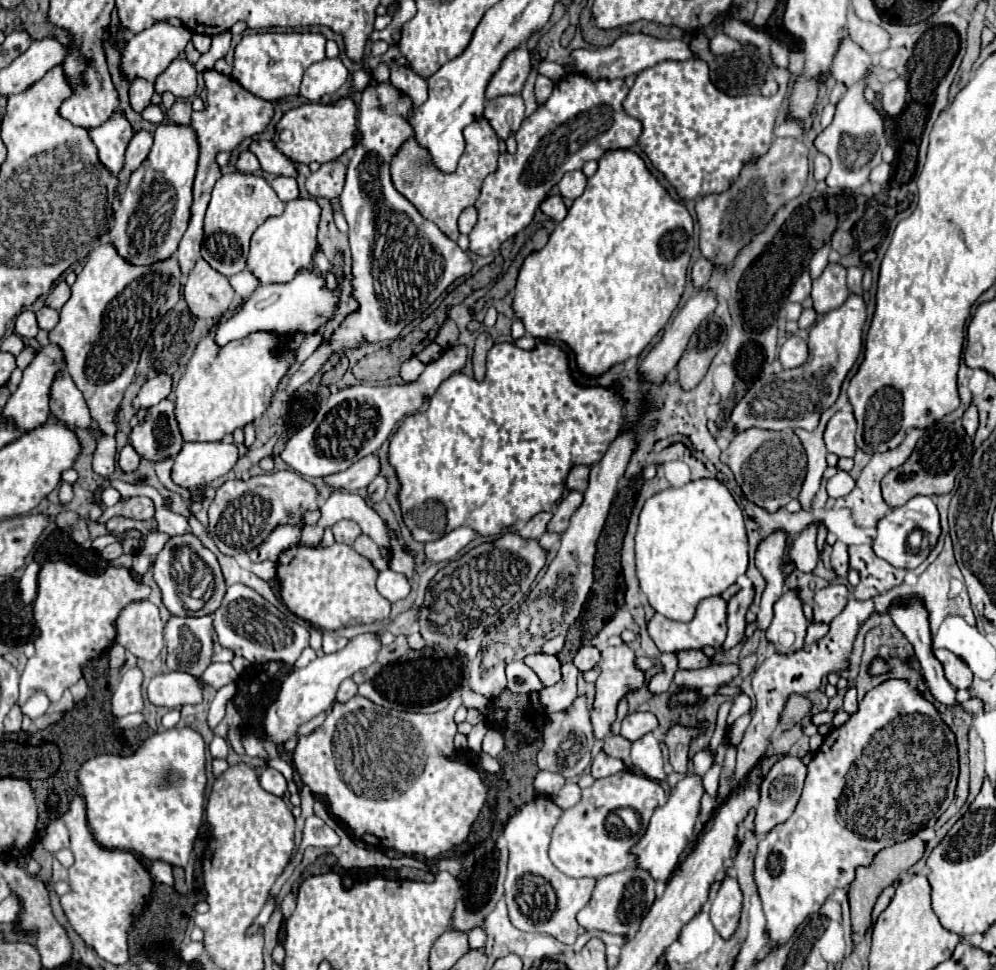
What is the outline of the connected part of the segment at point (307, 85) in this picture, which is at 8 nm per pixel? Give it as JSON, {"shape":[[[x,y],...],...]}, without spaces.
{"shape":[[[323,59],[313,63],[301,83],[301,95],[307,99],[321,99],[325,93],[335,93],[347,79],[347,67],[341,59]]]}

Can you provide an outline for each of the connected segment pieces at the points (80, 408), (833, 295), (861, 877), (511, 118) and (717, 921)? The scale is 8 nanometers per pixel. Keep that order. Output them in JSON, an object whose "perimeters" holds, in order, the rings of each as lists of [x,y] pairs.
{"perimeters":[[[[65,371],[59,373],[53,383],[51,413],[57,417],[57,421],[63,421],[73,429],[89,429],[93,425],[93,417],[89,415],[85,397]]],[[[829,263],[821,273],[821,277],[813,281],[811,299],[817,315],[825,315],[841,307],[841,303],[845,303],[845,299],[849,297],[845,277],[847,277],[847,271],[839,263]]],[[[915,835],[903,843],[895,843],[893,847],[887,847],[885,851],[879,851],[869,867],[859,867],[857,877],[849,887],[849,905],[851,905],[851,925],[857,935],[865,935],[865,931],[871,927],[871,909],[881,895],[881,891],[889,885],[893,885],[901,873],[905,873],[909,867],[913,867],[925,851],[925,843]]],[[[503,95],[489,99],[483,117],[489,121],[497,137],[501,141],[507,141],[509,135],[517,133],[517,127],[521,127],[525,119],[525,105],[521,95]]],[[[725,877],[715,899],[711,901],[711,923],[723,939],[731,939],[731,935],[739,927],[743,907],[743,891],[733,877]]]]}

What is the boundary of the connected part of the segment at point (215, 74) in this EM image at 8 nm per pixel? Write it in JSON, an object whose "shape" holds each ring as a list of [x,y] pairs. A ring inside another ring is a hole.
{"shape":[[[215,69],[203,71],[203,79],[205,79],[205,87],[207,87],[207,105],[201,113],[193,113],[193,117],[191,117],[191,127],[195,129],[197,141],[201,147],[199,167],[197,167],[195,185],[193,185],[191,221],[189,221],[189,227],[187,227],[187,231],[179,243],[179,249],[177,249],[177,259],[179,259],[183,275],[187,275],[193,269],[193,265],[199,257],[201,243],[203,243],[203,217],[205,217],[205,211],[209,205],[211,189],[213,189],[215,181],[221,177],[221,169],[215,161],[217,155],[221,151],[235,151],[243,143],[243,139],[263,133],[267,129],[267,125],[271,123],[271,119],[277,111],[277,105],[279,105],[279,101],[267,101],[267,99],[253,95],[251,91],[243,89],[233,77],[223,75]]]}

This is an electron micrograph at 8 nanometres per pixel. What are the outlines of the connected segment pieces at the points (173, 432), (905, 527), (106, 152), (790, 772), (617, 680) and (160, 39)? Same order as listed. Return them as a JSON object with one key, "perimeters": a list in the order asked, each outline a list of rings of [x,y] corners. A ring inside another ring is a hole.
{"perimeters":[[[[163,401],[155,407],[151,407],[147,411],[147,415],[131,429],[129,445],[137,451],[139,457],[153,461],[153,463],[159,463],[161,459],[177,455],[181,451],[183,439],[181,439],[181,431],[177,427],[177,421],[173,417],[173,403]],[[161,423],[165,423],[165,427],[167,427],[165,433],[167,433],[167,437],[171,437],[169,443],[163,443],[155,433],[155,429]]],[[[919,495],[907,501],[903,507],[893,509],[889,515],[883,515],[879,519],[877,535],[873,539],[873,551],[877,557],[885,559],[893,567],[915,569],[927,559],[927,555],[937,543],[939,533],[941,533],[941,527],[939,527],[939,513],[937,513],[935,501],[931,497]]],[[[117,111],[107,123],[101,127],[89,129],[91,141],[99,149],[99,161],[113,173],[119,175],[121,167],[125,165],[125,149],[133,137],[133,129],[125,115]]],[[[787,755],[783,759],[779,759],[769,773],[765,775],[765,779],[761,781],[761,791],[759,791],[759,805],[755,807],[755,835],[765,837],[775,825],[787,821],[801,797],[801,789],[803,789],[803,781],[807,775],[807,767],[801,763],[799,757]]],[[[623,643],[619,647],[605,647],[601,651],[601,675],[597,679],[597,693],[595,693],[595,703],[591,709],[591,723],[597,739],[605,739],[611,733],[611,725],[615,721],[615,711],[619,699],[635,687],[643,687],[643,673],[635,669],[633,665],[635,653]]],[[[167,21],[153,23],[149,29],[137,33],[131,41],[127,41],[125,51],[121,55],[121,69],[125,73],[125,79],[129,81],[135,75],[147,81],[155,81],[161,75],[161,71],[165,71],[169,63],[179,57],[179,53],[185,49],[189,39],[191,39],[191,31],[185,27],[173,27]]]]}

